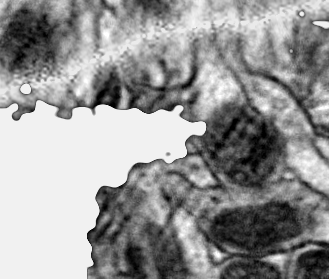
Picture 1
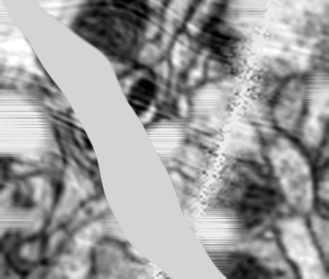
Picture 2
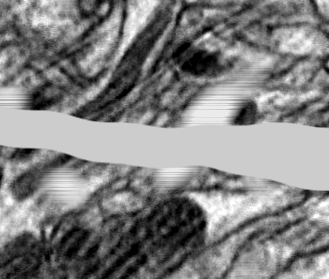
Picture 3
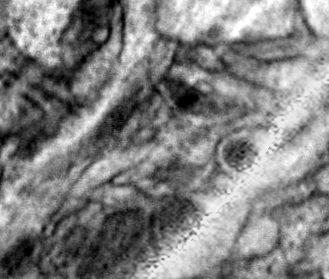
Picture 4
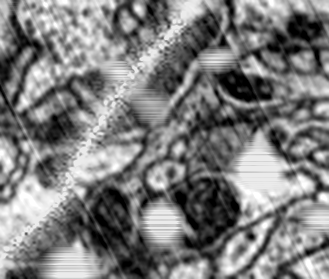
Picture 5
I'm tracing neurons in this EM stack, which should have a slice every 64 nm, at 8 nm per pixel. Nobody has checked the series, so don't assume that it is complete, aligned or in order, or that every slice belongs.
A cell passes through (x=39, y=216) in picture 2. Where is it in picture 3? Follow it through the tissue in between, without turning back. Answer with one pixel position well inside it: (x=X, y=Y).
(x=89, y=63)

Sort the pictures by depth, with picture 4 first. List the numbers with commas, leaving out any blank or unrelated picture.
4, 3, 5, 1, 2

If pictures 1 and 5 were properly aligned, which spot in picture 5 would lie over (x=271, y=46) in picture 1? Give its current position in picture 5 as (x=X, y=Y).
(x=287, y=255)

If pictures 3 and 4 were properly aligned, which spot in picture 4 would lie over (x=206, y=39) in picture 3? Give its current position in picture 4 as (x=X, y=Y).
(x=202, y=80)

